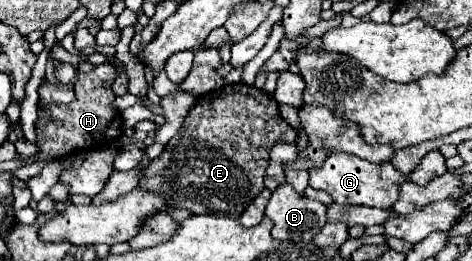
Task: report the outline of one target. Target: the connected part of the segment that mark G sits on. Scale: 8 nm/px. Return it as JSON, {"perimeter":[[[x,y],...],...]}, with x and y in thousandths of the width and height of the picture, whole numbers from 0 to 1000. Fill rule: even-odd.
{"perimeter":[[[699,575],[682,636],[657,651],[657,713],[695,736],[716,782],[754,782],[754,789],[797,789],[822,805],[843,759],[843,705],[864,690],[847,651],[839,651],[826,621],[788,628],[750,590],[708,582]]]}

